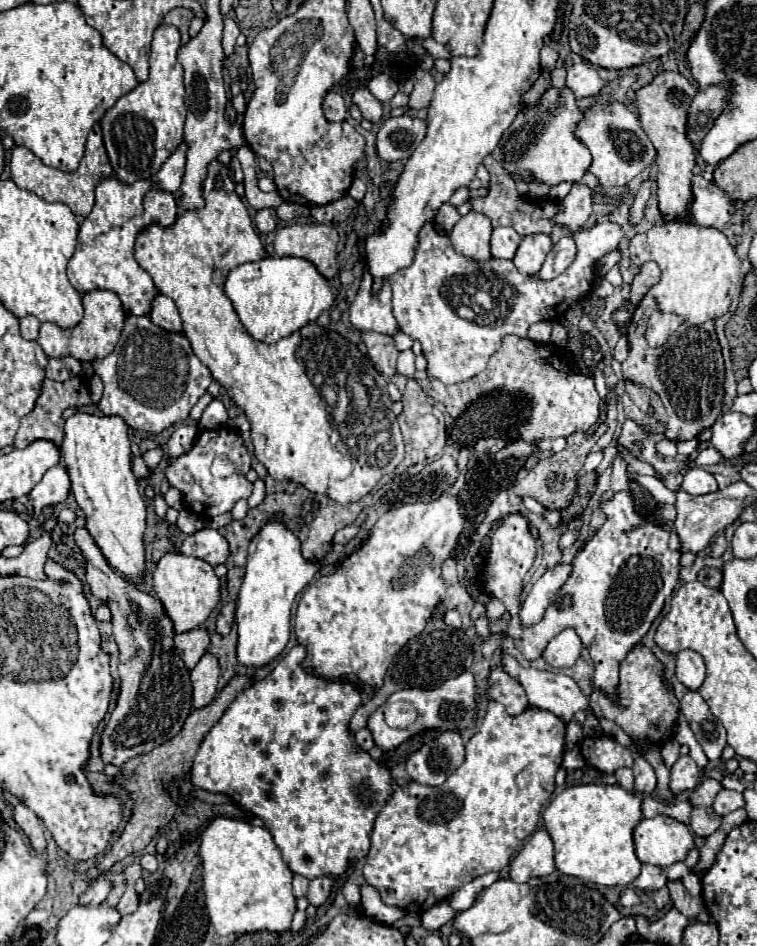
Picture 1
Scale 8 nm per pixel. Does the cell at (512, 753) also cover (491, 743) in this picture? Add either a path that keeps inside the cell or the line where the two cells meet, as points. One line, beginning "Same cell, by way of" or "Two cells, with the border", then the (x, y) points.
Same cell, by way of (502, 746)

